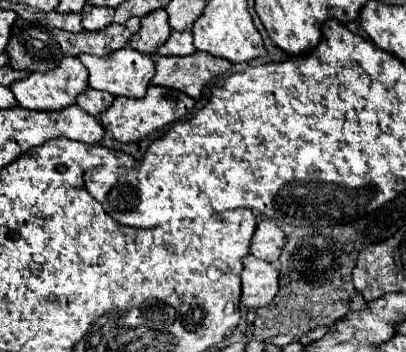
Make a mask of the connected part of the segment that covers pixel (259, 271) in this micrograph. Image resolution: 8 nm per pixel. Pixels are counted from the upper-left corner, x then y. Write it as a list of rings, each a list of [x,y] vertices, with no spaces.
[[[251,254],[243,262],[245,268],[241,272],[241,304],[247,308],[269,306],[279,292],[279,274],[275,264],[253,258]]]

